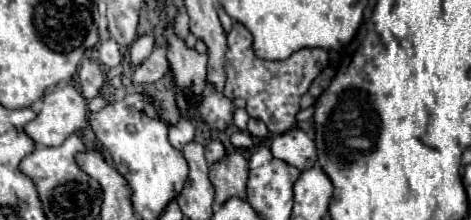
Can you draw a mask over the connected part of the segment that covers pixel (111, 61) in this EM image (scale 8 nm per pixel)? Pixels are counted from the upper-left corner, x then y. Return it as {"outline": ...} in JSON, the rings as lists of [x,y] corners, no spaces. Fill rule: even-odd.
{"outline":[[[106,39],[98,45],[98,53],[100,53],[100,59],[106,67],[116,67],[120,65],[122,61],[122,53],[120,53],[120,47],[114,39]]]}

